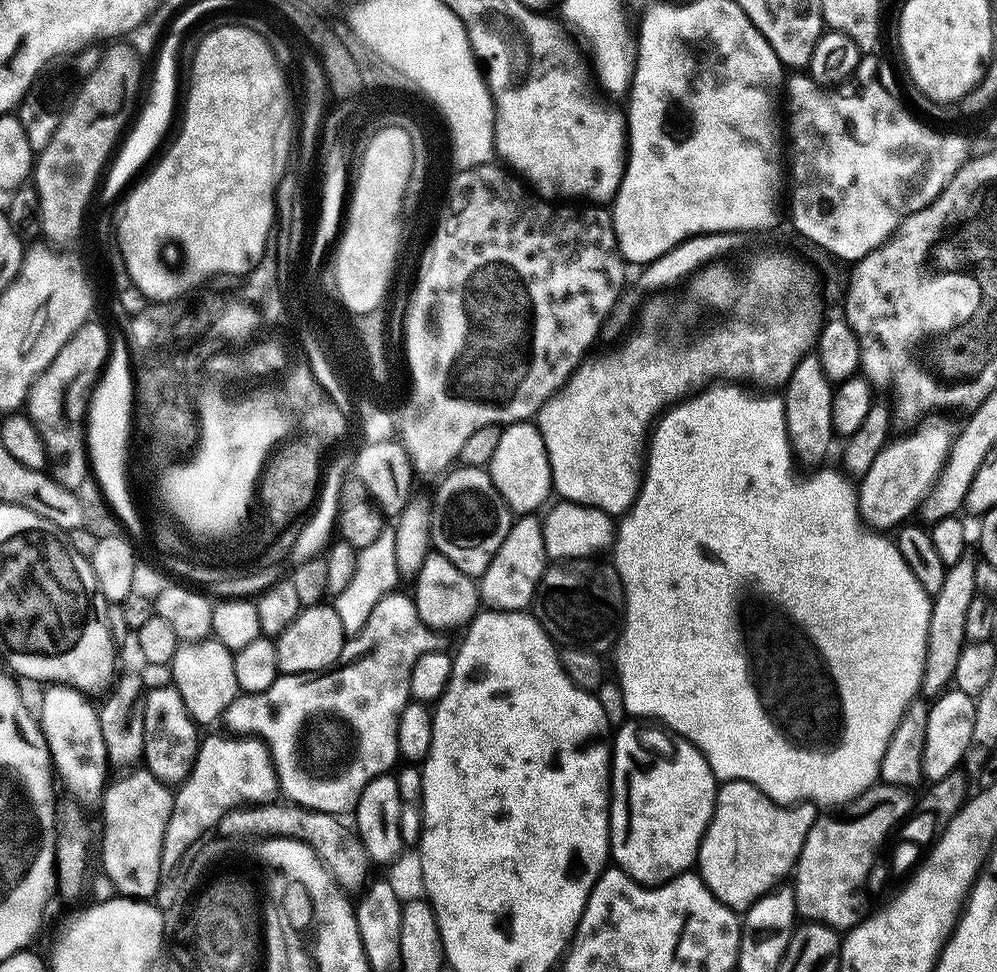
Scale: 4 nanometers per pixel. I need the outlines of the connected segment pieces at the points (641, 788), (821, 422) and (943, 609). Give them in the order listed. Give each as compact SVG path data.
M628 718L610 740L612 771L608 806L608 846L615 867L645 886L664 884L697 863L700 843L716 805L718 781L706 758L688 740L665 730L659 723Z
M806 354L794 366L794 374L782 388L784 398L784 417L788 427L788 443L797 457L808 464L816 464L828 452L834 441L832 431L832 393L833 381L822 370L822 362L815 354Z
M965 558L947 565L942 590L938 590L932 596L930 626L926 638L926 662L924 663L922 682L920 683L920 692L928 698L939 696L953 683L954 670L958 666L958 654L962 654L964 645L968 640L966 634L966 610L970 610L970 602L978 595L975 586L975 565L970 560Z

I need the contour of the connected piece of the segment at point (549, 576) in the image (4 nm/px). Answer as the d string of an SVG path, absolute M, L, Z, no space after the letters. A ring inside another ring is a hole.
M596 558L556 562L545 567L536 598L530 608L544 631L565 649L603 654L611 653L620 638L624 619L624 588L611 563L599 564Z

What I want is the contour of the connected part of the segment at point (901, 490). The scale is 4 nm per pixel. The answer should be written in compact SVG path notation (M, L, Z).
M924 424L901 440L893 439L884 445L868 473L858 484L858 507L865 524L876 530L895 529L909 519L912 511L919 509L932 494L948 461L952 449L953 433L940 424Z

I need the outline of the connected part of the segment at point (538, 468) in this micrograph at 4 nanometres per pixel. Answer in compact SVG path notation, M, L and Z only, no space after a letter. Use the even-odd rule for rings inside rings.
M521 422L507 425L500 433L498 446L494 449L494 458L486 471L491 476L498 494L502 494L502 498L513 513L539 513L549 503L548 495L550 497L553 495L550 462L546 446L542 442L542 434L535 423Z

